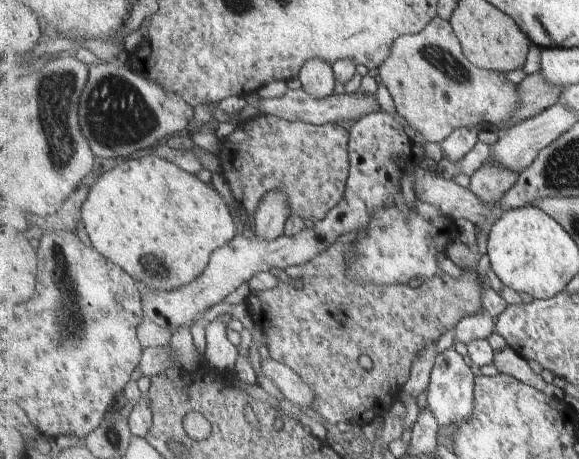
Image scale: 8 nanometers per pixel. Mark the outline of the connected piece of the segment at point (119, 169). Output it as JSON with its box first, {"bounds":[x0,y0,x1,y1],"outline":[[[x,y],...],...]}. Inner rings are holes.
{"bounds":[81,153,237,290],"outline":[[[152,153],[132,160],[124,158],[114,168],[106,167],[105,173],[91,184],[81,217],[93,248],[122,266],[136,281],[165,290],[176,290],[199,278],[207,270],[212,254],[237,236],[232,214],[214,186]]]}

